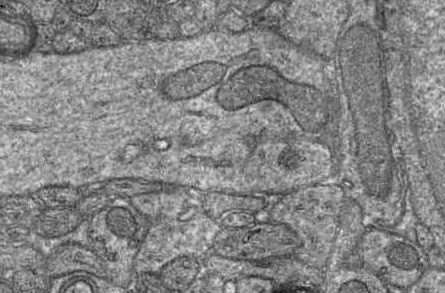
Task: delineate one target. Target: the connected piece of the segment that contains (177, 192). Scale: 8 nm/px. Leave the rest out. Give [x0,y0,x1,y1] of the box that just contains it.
[129,187,223,275]

